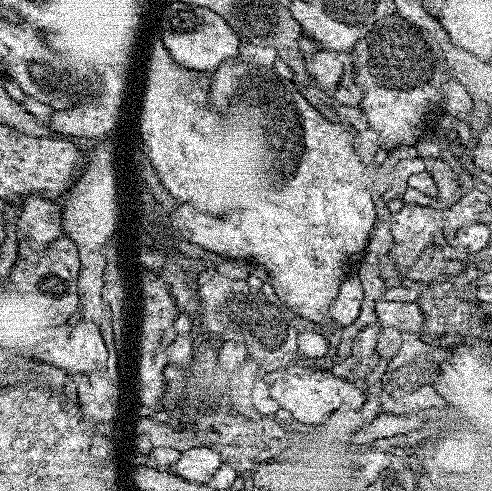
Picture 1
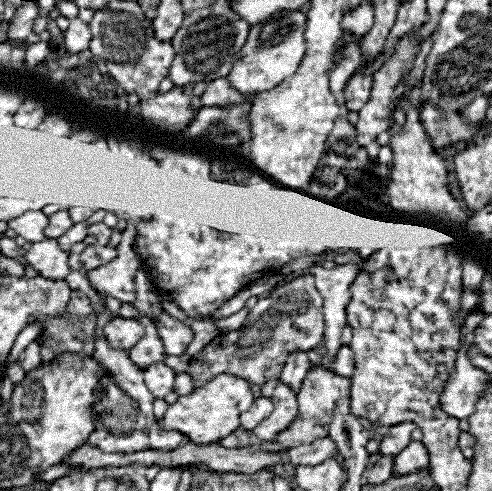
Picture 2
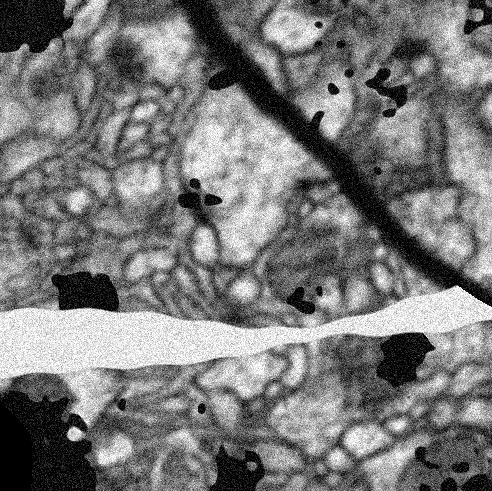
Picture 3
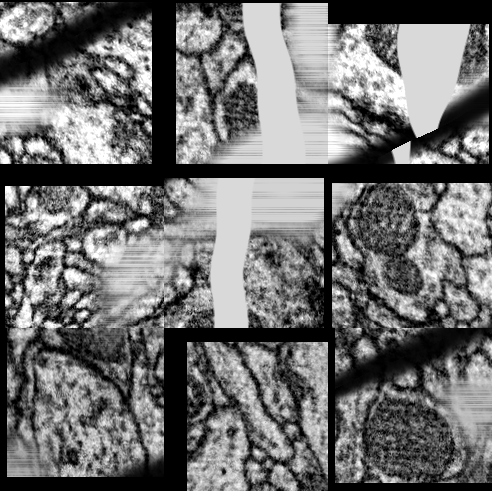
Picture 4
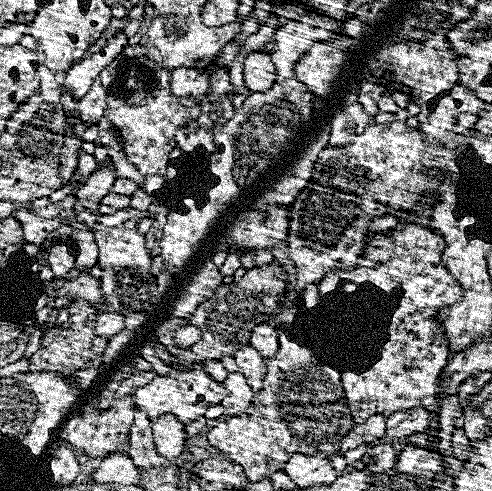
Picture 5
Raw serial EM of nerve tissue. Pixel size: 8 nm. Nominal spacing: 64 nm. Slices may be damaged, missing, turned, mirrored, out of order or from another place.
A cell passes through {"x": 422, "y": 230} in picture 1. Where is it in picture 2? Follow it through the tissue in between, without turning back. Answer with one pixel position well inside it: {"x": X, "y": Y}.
{"x": 99, "y": 235}

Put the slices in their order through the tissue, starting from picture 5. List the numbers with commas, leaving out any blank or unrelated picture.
5, 3, 1, 2, 4

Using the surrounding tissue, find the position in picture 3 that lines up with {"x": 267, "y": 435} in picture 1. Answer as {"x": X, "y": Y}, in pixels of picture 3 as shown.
{"x": 290, "y": 414}

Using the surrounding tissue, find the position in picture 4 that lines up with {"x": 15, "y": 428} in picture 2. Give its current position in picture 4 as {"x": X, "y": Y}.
{"x": 142, "y": 154}

